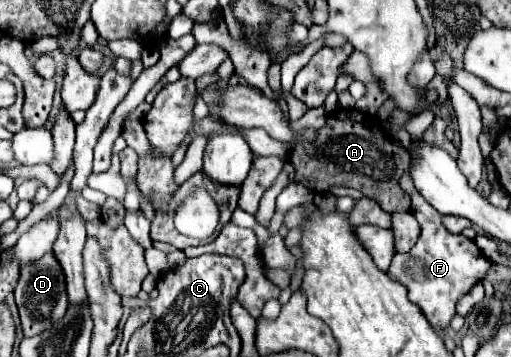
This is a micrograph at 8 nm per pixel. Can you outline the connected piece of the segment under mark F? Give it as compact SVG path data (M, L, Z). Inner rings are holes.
M420 194L412 196L412 214L422 226L420 240L408 254L396 254L388 268L388 276L408 288L408 298L414 302L434 328L446 328L456 314L456 302L470 292L470 288L482 280L490 268L486 256L478 250L474 240L462 234L450 234L442 226L442 215L438 214Z

